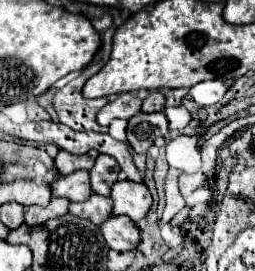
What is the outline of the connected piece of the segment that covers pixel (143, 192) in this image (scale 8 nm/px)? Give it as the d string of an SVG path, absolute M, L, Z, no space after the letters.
M131 180L115 182L113 192L111 192L111 200L115 202L113 216L125 214L135 224L147 216L151 202L153 202L151 192L147 190L147 186L143 182L131 182Z

